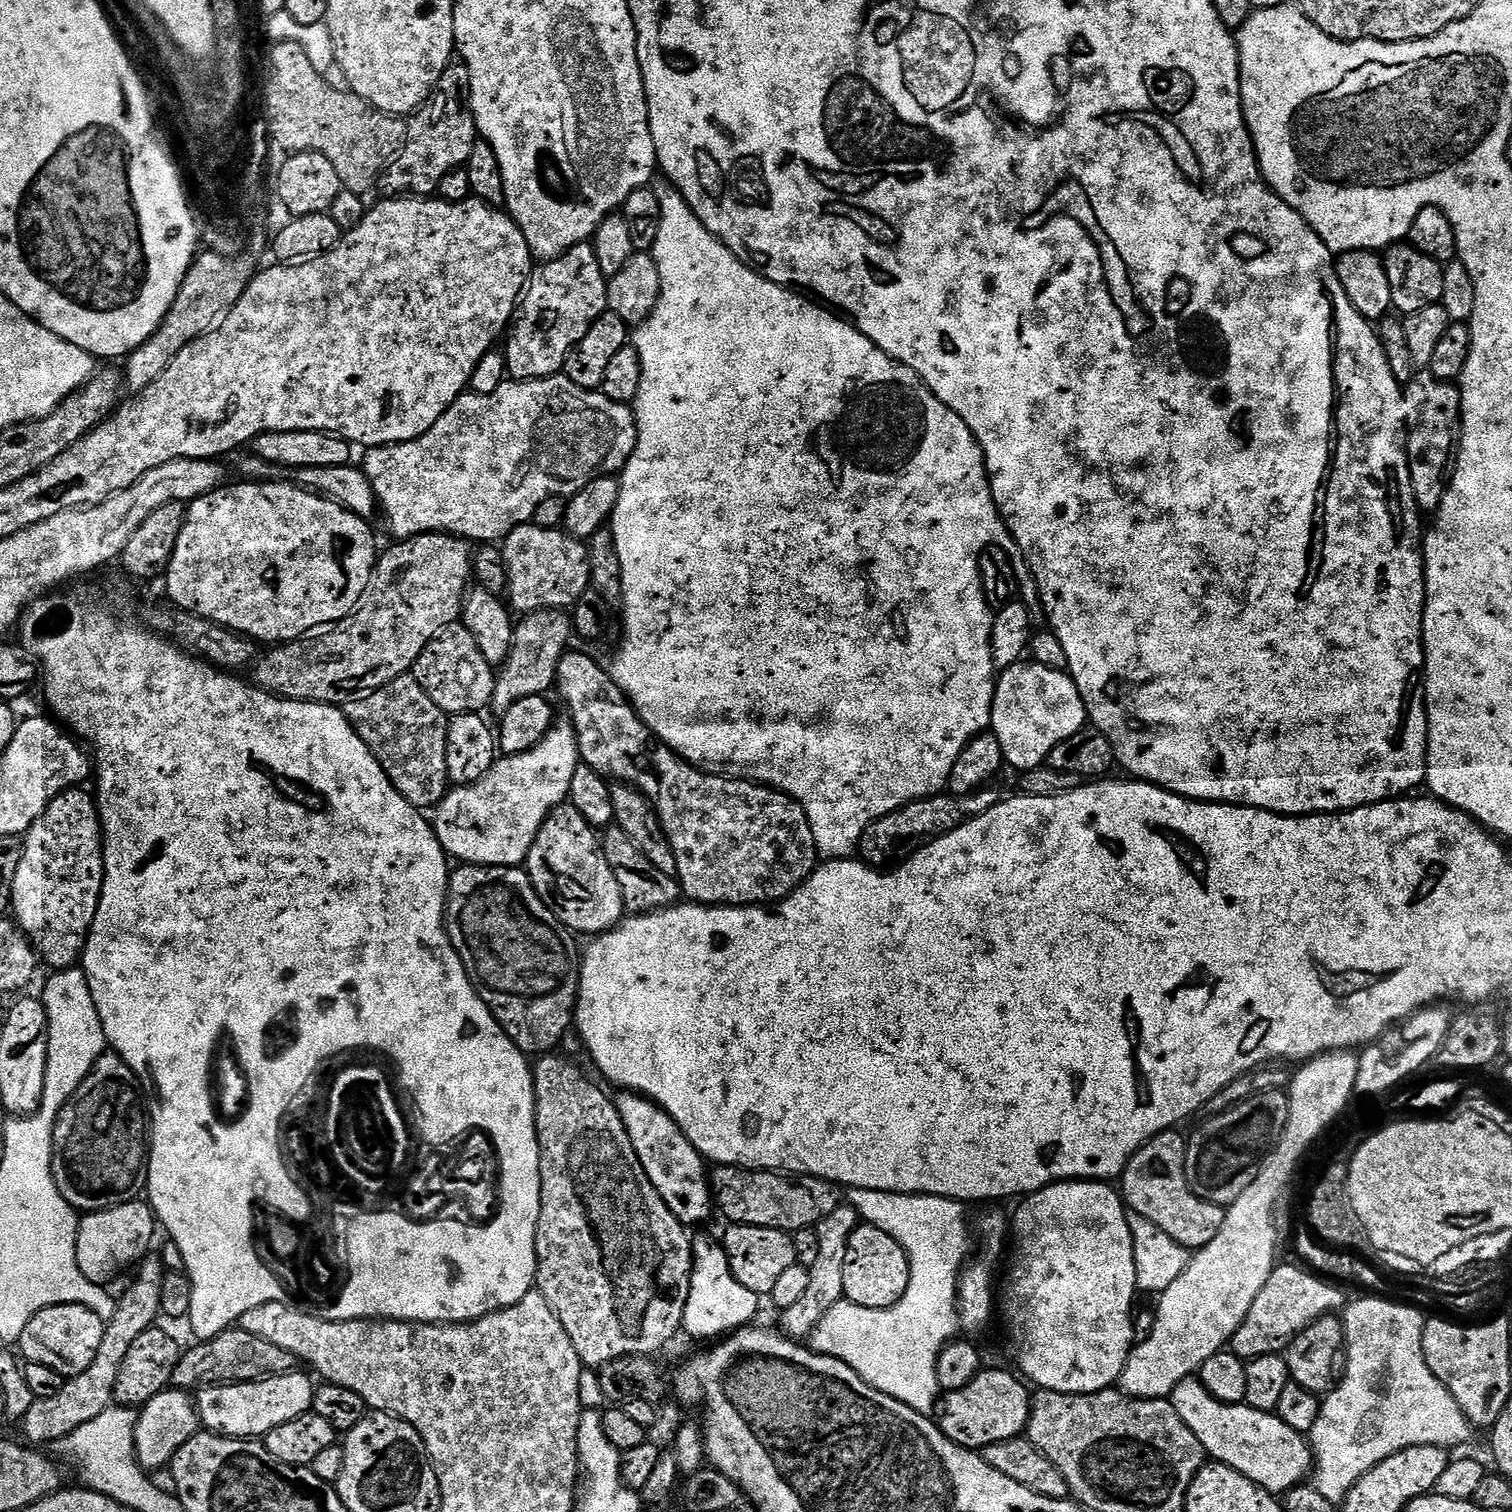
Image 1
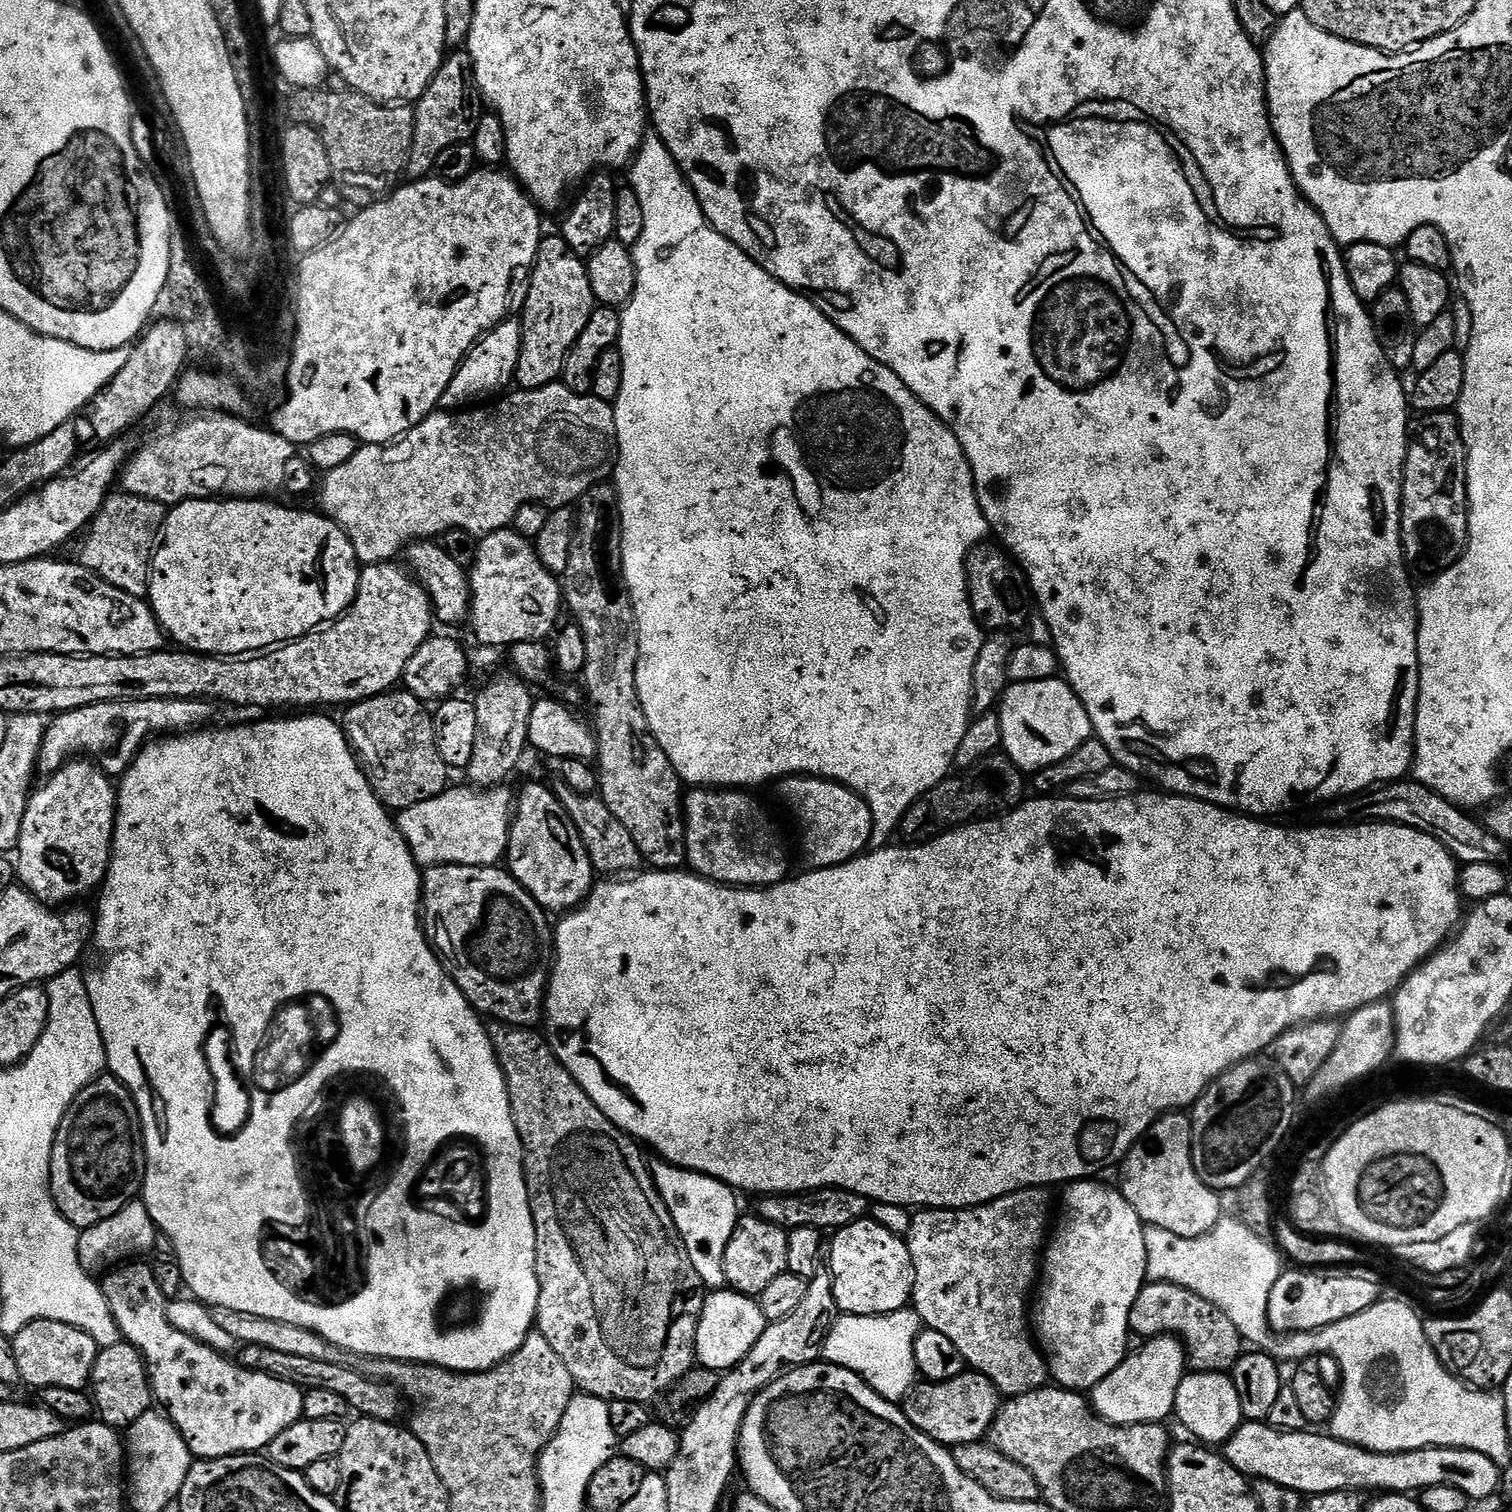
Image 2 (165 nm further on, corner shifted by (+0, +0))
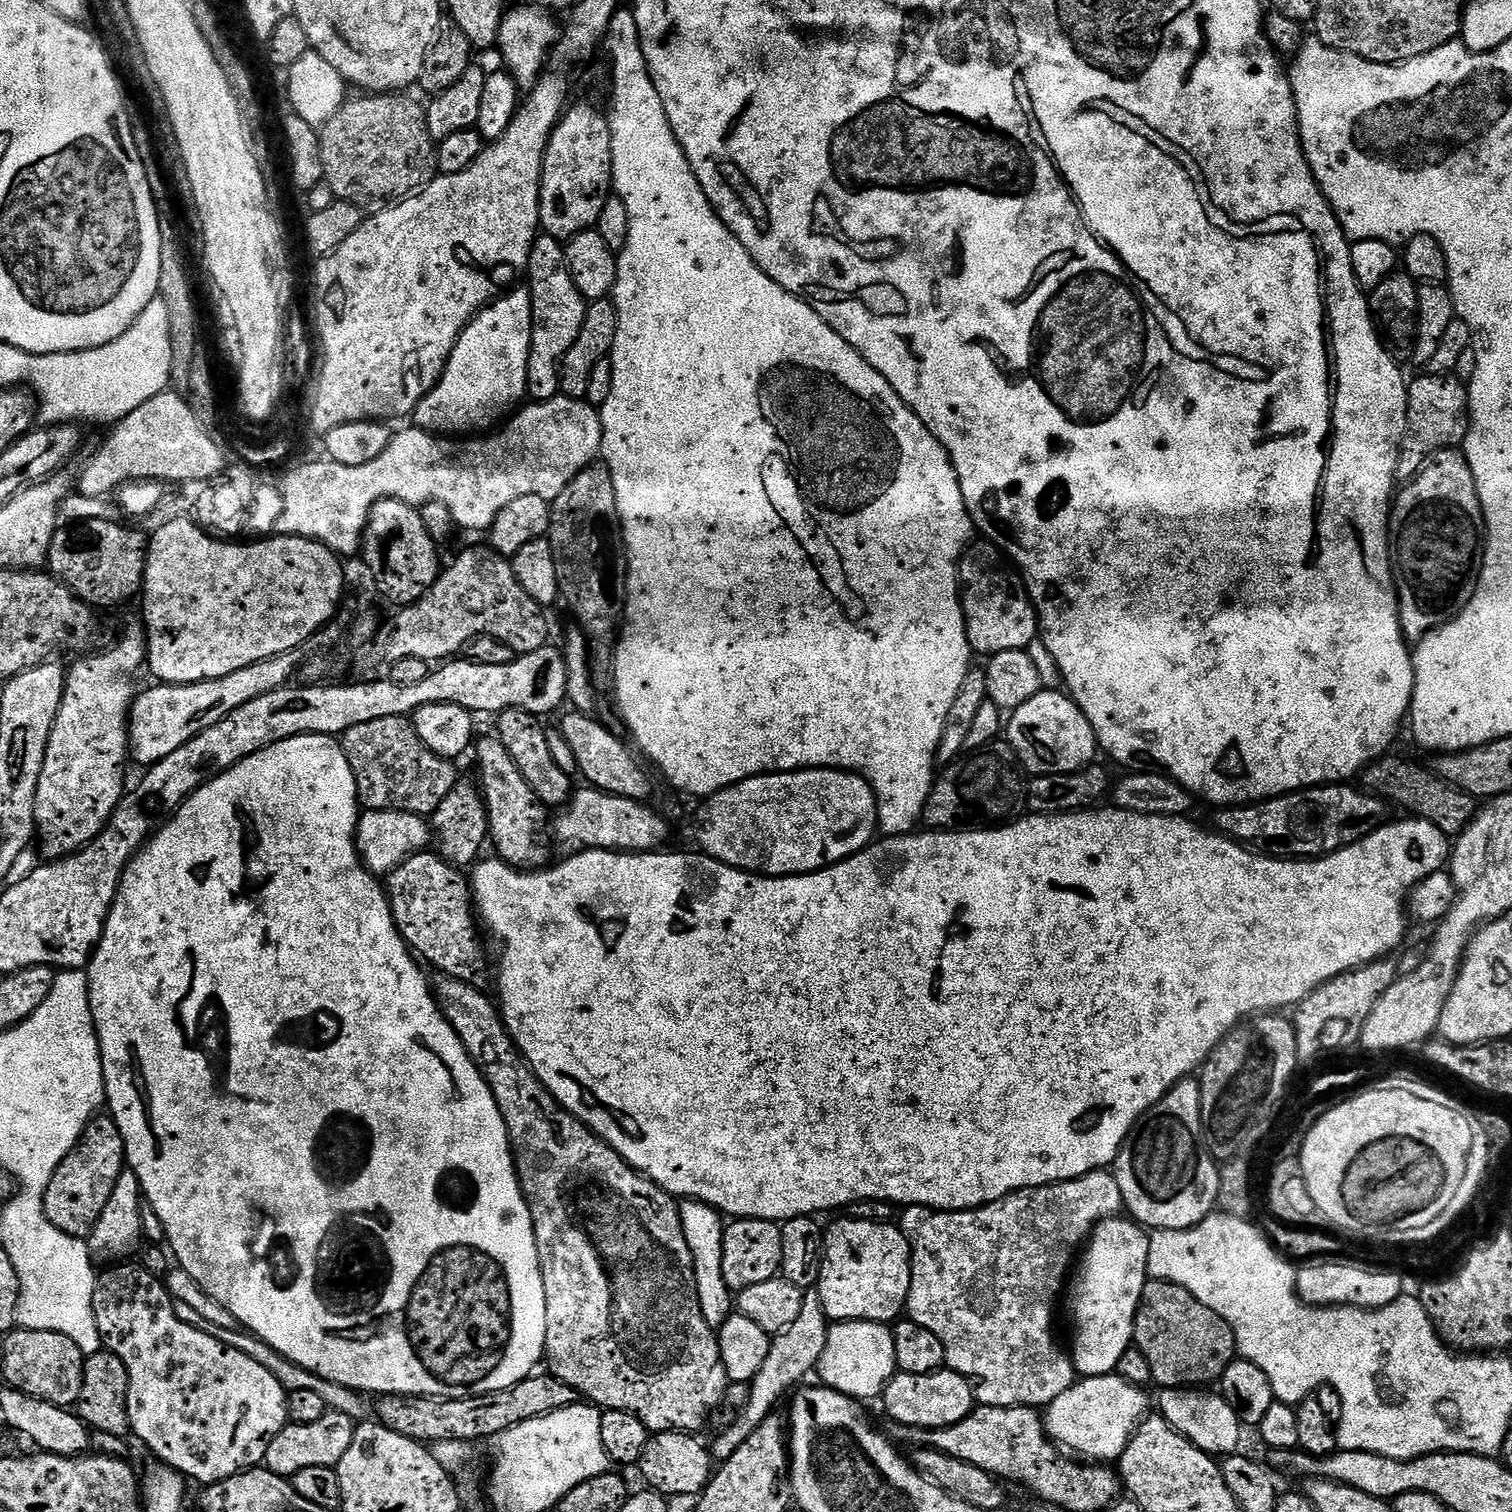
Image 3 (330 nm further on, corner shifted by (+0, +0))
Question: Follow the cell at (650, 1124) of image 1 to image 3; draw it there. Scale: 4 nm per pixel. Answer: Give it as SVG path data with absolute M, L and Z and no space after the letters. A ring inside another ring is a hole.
M684 1200L679 1205L682 1230L686 1234L686 1246L694 1258L694 1274L698 1282L698 1298L702 1306L702 1318L713 1330L719 1330L734 1312L734 1293L726 1286L722 1275L722 1242L724 1241L725 1221L721 1213L700 1200Z

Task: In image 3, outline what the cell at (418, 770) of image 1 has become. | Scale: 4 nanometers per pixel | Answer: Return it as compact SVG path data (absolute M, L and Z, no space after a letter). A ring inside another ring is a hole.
M406 716L378 718L378 722L354 726L354 730L344 733L342 747L356 779L356 795L365 809L413 812L427 817L458 782L457 765L434 754L418 738L411 719Z

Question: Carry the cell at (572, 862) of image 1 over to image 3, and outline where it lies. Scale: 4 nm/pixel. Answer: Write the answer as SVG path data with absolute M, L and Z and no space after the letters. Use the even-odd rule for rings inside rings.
M499 735L484 736L475 741L474 753L480 768L484 771L484 804L488 807L488 827L491 843L496 843L495 855L521 870L540 870L549 863L548 848L536 831L550 815L549 809L541 804L540 799L530 790L530 782L522 778L518 766L514 766L514 758L506 750Z

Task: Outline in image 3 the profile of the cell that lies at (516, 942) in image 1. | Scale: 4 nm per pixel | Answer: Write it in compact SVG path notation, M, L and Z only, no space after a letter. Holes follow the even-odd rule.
M425 850L414 854L403 864L399 864L386 877L388 901L392 903L392 913L396 925L408 947L417 957L429 960L445 976L459 980L475 981L476 975L484 968L484 948L480 945L480 936L476 933L478 920L474 915L474 893L467 875L463 876L459 867L453 866L441 858L435 851Z

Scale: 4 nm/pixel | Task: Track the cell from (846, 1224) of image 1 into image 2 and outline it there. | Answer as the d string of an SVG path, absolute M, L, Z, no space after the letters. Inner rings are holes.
M809 1295L794 1314L771 1321L742 1362L721 1375L720 1384L696 1408L698 1410L684 1432L679 1433L680 1445L671 1466L666 1469L668 1498L673 1509L710 1508L719 1500L720 1487L738 1464L738 1441L740 1430L746 1424L744 1411L748 1408L748 1399L751 1396L753 1399L771 1380L788 1369L821 1359L824 1337L834 1323L831 1312L834 1312L831 1295Z

